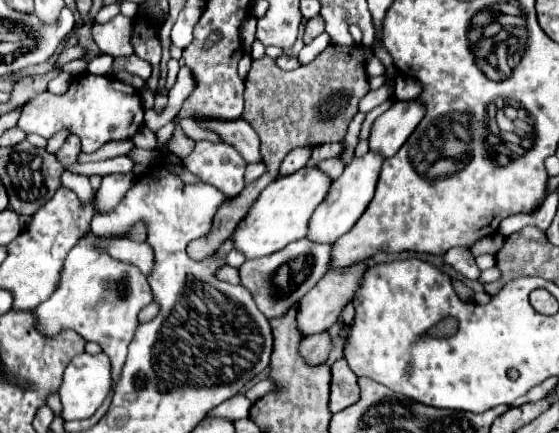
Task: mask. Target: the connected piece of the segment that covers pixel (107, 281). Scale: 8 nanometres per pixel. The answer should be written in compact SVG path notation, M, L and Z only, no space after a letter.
M92 231L76 243L66 257L60 287L48 301L36 307L36 317L38 329L46 335L56 335L60 329L70 327L86 341L96 341L112 359L112 375L114 381L118 381L120 367L126 359L126 345L130 345L138 327L138 313L152 301L152 291L148 281L134 267L128 267L100 251L98 243L100 237Z

